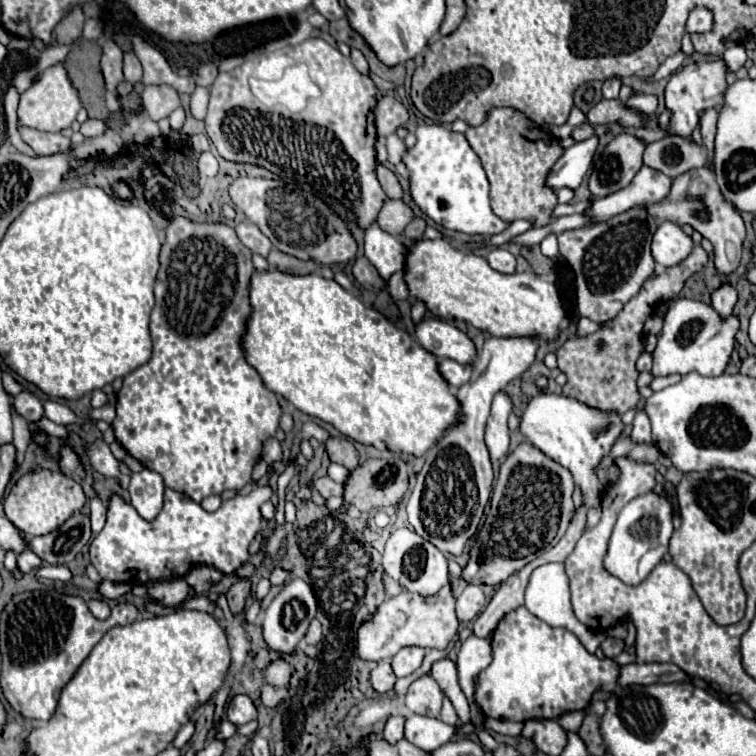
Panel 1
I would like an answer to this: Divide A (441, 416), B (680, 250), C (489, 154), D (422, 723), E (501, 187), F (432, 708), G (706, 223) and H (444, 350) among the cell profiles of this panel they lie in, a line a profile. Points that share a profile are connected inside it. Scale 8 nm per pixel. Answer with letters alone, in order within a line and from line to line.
A
B
C E
D
F
G
H

